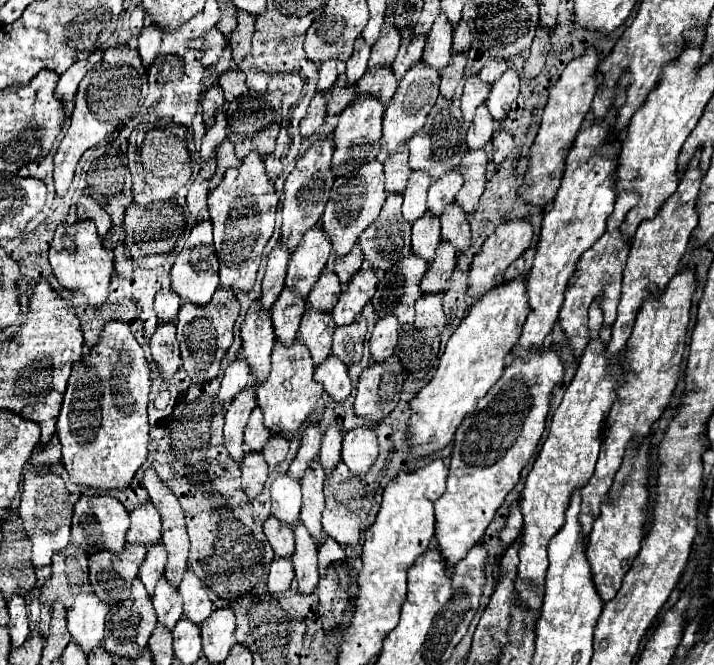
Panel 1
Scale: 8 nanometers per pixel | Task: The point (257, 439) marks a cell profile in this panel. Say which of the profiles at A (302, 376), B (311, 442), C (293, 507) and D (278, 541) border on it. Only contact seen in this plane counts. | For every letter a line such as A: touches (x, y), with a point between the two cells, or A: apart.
A: touches (263, 419)
B: apart
C: apart
D: apart

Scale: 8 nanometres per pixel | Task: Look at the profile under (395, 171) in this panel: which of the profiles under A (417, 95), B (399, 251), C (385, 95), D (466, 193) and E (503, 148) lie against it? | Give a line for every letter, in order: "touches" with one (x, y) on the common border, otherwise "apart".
A: touches (395, 151)
B: touches (395, 192)
C: apart
D: apart
E: apart

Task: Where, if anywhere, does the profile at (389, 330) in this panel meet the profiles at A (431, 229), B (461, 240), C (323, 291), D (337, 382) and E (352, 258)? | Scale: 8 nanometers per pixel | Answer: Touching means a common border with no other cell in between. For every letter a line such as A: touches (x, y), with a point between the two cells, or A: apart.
A: apart
B: apart
C: apart
D: apart
E: apart

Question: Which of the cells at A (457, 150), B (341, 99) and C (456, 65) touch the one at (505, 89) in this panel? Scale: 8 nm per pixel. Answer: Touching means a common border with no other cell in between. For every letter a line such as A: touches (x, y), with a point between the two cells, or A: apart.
A: apart
B: apart
C: apart

